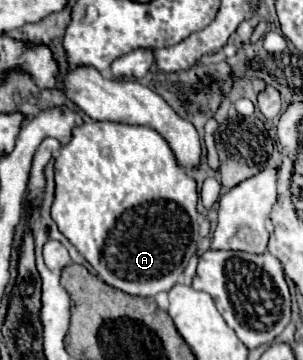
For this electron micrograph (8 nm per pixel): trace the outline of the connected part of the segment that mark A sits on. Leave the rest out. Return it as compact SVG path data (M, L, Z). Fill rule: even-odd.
M84 122L82 126L76 126L72 130L72 140L62 148L60 156L56 158L54 164L54 180L56 180L56 194L52 202L52 220L56 222L58 230L74 244L74 248L86 258L86 262L96 270L96 276L104 280L108 286L122 290L132 296L156 296L162 290L170 290L182 276L188 260L194 256L200 234L198 234L198 212L196 212L196 202L198 202L198 192L196 192L196 182L186 174L184 168L178 166L170 146L166 140L152 128L148 126L128 126L128 124L116 124L116 122Z

